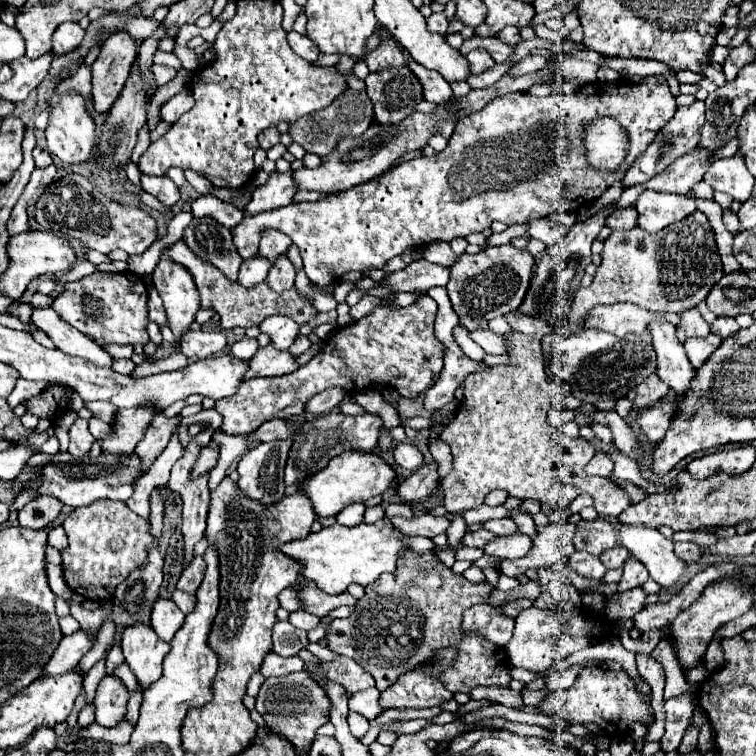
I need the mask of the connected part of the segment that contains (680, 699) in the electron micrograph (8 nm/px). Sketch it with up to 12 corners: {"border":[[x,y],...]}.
{"border":[[694,695],[666,701],[662,751],[676,751],[694,715]]}

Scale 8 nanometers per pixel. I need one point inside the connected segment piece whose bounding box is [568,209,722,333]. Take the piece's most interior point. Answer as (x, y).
(670, 271)

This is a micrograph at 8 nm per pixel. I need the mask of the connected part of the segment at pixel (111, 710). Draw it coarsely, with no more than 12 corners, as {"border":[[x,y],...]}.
{"border":[[116,675],[96,691],[96,721],[114,727],[130,693]]}

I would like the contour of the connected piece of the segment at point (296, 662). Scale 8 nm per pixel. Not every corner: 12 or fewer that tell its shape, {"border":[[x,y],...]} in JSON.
{"border":[[268,653],[260,667],[264,677],[304,669],[300,657]]}

